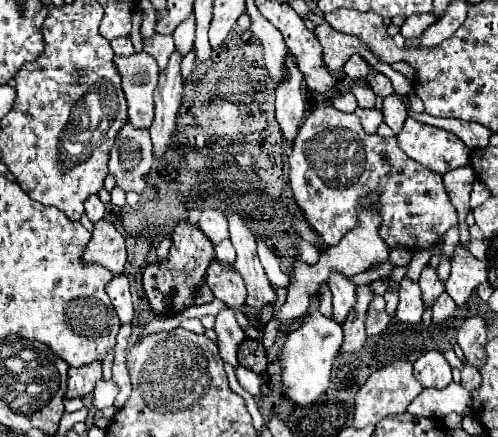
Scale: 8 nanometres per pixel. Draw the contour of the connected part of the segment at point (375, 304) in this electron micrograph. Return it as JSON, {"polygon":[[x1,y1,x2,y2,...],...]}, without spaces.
{"polygon":[[374,297,370,309,368,309,368,319,366,319,366,333,368,335,378,335,380,331,386,329,390,315,384,309,384,297]]}

